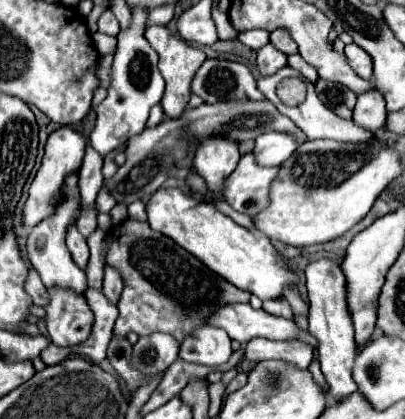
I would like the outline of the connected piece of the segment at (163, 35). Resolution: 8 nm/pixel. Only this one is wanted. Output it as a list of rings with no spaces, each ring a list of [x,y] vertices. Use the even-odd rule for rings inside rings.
[[[156,24],[148,26],[146,38],[148,38],[150,46],[160,56],[158,68],[162,72],[162,78],[166,80],[166,90],[164,90],[164,98],[160,104],[162,104],[168,118],[180,118],[180,114],[184,112],[184,108],[188,106],[188,100],[190,100],[190,82],[192,82],[196,70],[200,68],[200,64],[206,60],[206,54],[202,50],[196,50],[194,46],[190,46],[188,42],[184,42],[176,34],[172,34],[168,30],[168,26],[156,26]]]

